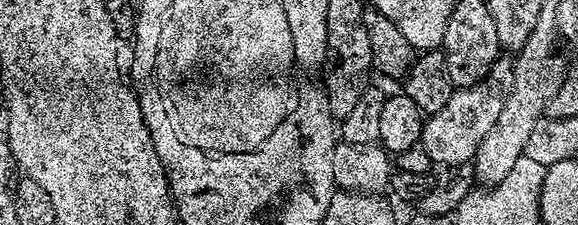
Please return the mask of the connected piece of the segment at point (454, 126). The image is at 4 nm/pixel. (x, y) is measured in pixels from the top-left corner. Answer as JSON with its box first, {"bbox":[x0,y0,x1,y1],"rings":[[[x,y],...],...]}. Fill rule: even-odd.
{"bbox":[420,60,512,170],"rings":[[[497,60],[482,82],[453,91],[446,106],[425,119],[420,144],[426,154],[430,154],[433,165],[445,164],[448,170],[456,170],[459,169],[456,168],[459,164],[464,164],[467,160],[468,163],[475,161],[482,138],[490,134],[490,130],[498,122],[498,114],[502,114],[502,106],[506,106],[506,98],[512,86],[512,64],[506,60]]]}

